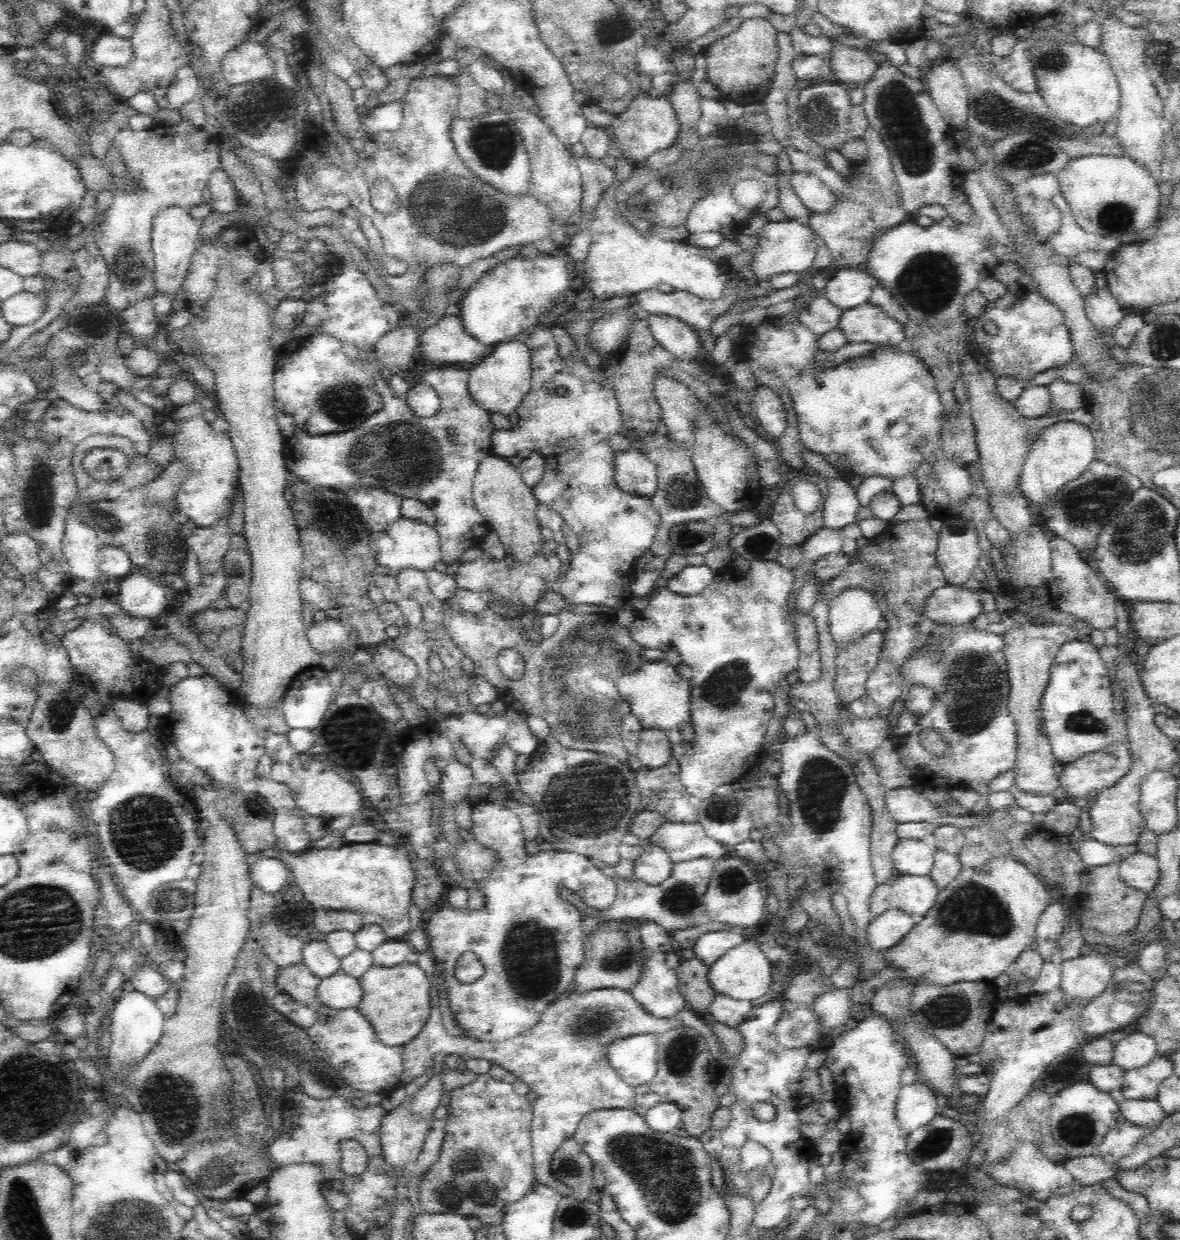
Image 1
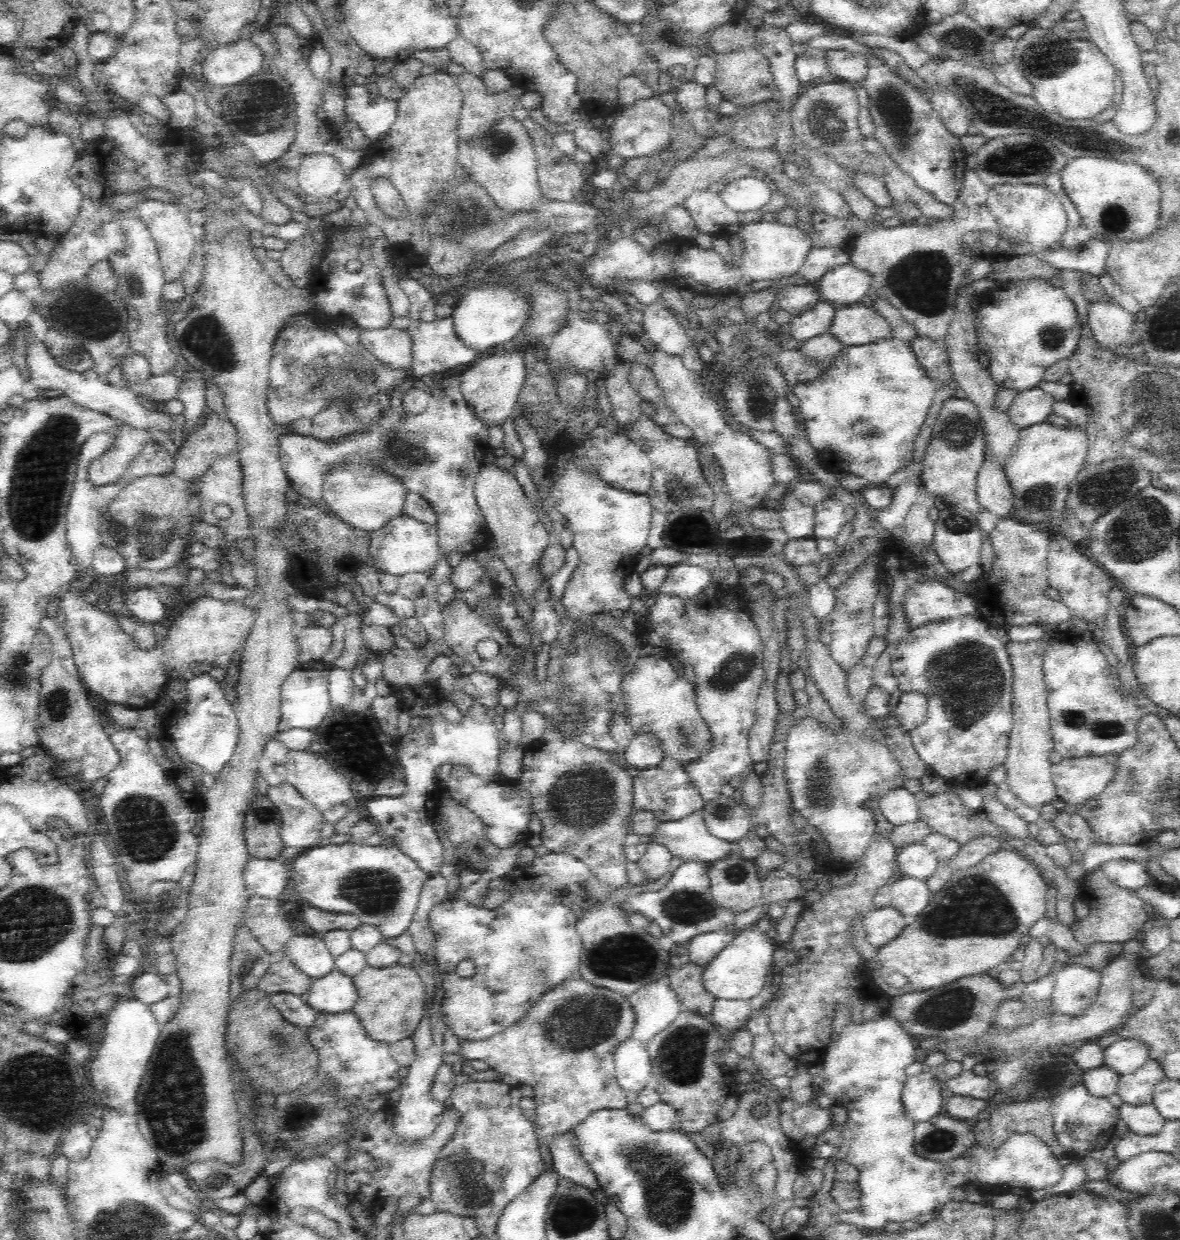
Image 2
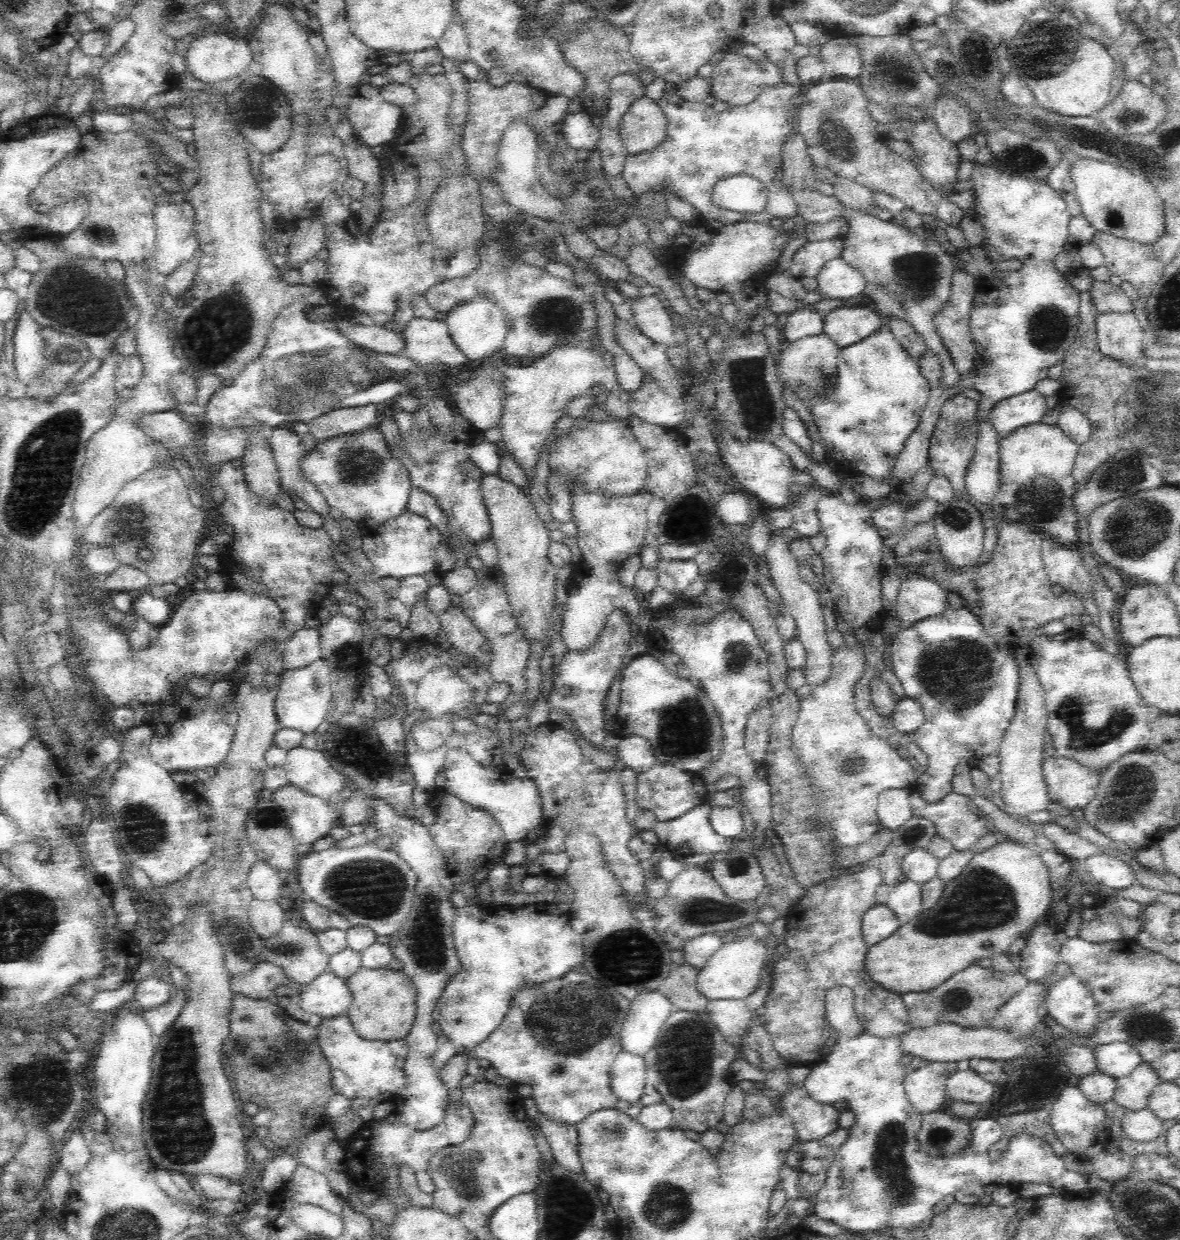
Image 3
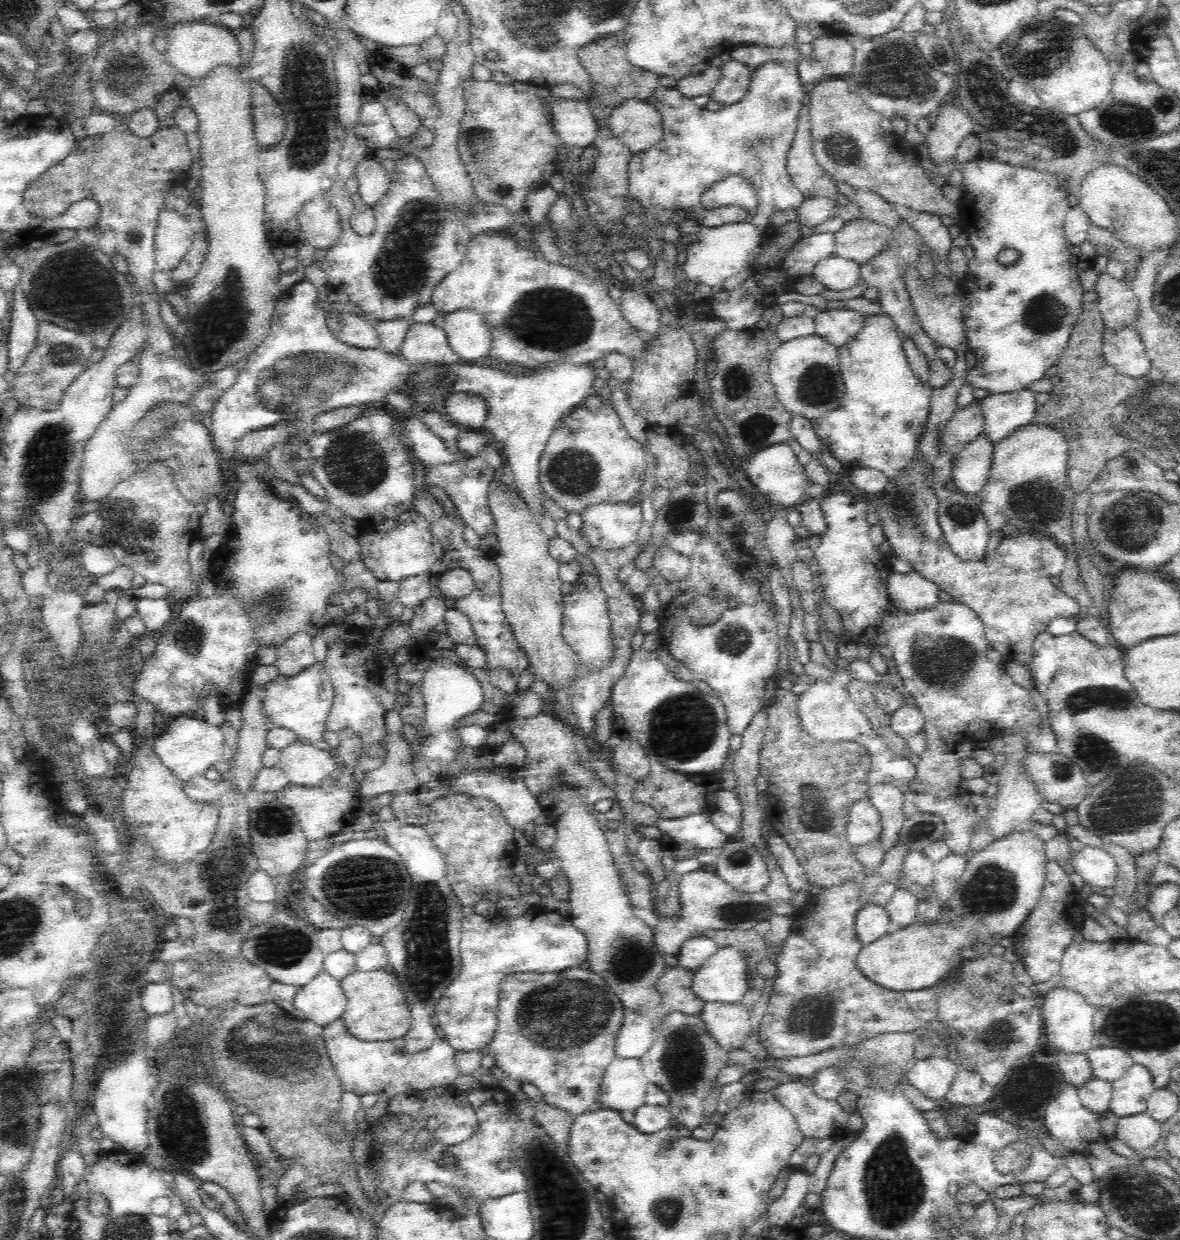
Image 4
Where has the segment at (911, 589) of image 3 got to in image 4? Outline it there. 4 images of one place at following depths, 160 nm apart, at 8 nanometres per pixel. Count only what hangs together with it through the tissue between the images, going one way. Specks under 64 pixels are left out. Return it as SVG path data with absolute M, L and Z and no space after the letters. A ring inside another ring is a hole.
M914 570L906 574L890 572L886 584L890 604L898 610L920 612L926 608L934 608L939 601L938 585Z

